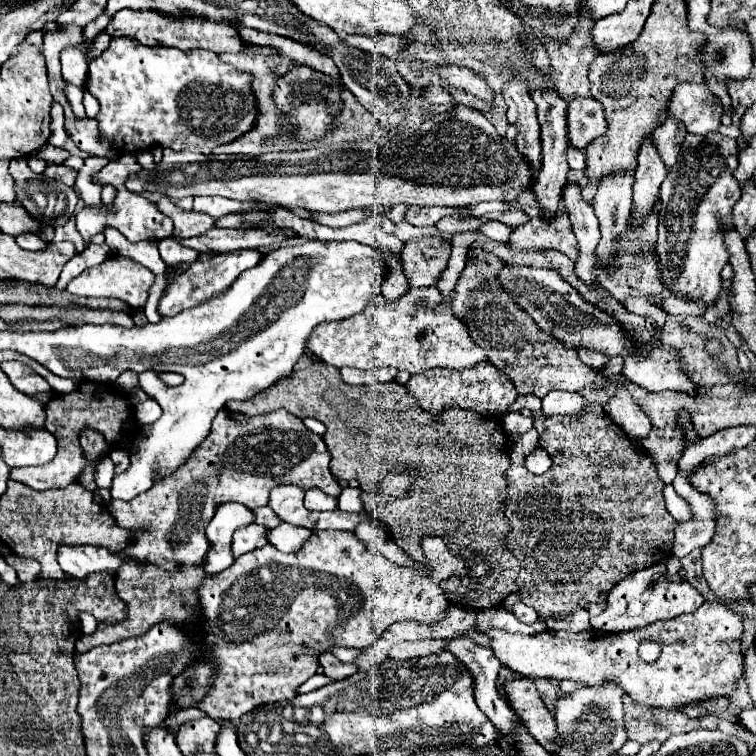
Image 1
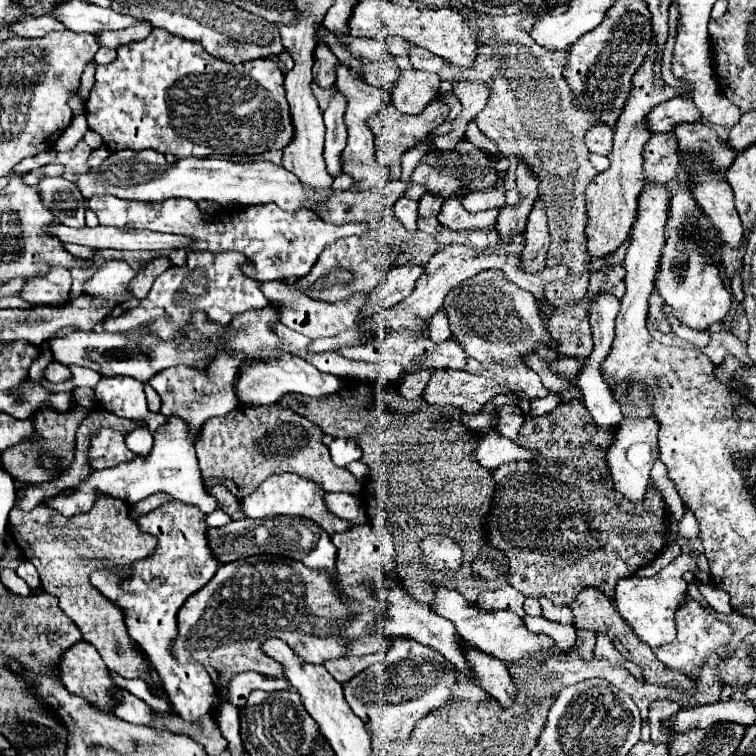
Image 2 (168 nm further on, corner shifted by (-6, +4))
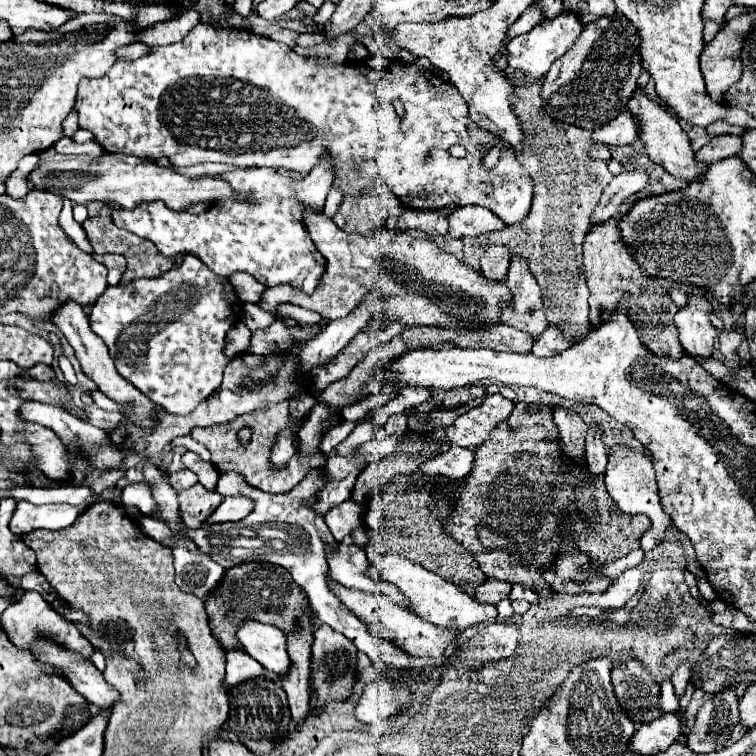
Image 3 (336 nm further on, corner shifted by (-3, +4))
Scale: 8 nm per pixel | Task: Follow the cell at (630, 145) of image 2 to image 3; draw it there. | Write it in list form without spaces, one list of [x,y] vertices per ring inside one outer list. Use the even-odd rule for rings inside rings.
[[[609,219],[607,223],[601,223],[601,225],[593,225],[589,229],[583,243],[583,267],[585,267],[583,273],[587,279],[587,287],[591,291],[589,321],[593,327],[607,323],[609,315],[619,309],[621,297],[629,293],[627,311],[629,311],[631,323],[639,331],[641,343],[647,345],[647,349],[653,355],[665,355],[671,359],[679,359],[679,355],[683,355],[683,349],[679,345],[677,331],[675,331],[675,321],[673,321],[677,305],[673,303],[673,299],[669,297],[667,289],[661,283],[658,284],[656,280],[647,277],[639,269],[635,259],[629,255],[629,249],[621,241],[615,219]]]

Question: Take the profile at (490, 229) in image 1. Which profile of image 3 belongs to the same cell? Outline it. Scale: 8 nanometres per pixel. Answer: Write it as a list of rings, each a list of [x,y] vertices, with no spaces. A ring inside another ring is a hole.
[[[467,205],[461,209],[455,209],[449,217],[449,235],[451,237],[475,237],[481,233],[501,231],[507,225],[485,207],[479,205]]]

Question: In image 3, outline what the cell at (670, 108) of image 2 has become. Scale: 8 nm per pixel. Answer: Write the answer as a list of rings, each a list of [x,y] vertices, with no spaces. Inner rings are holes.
[[[625,111],[619,117],[615,117],[611,123],[607,123],[605,127],[599,127],[591,133],[591,141],[593,143],[601,143],[607,147],[617,147],[617,145],[629,145],[639,137],[639,129],[637,129],[637,121],[635,117]]]

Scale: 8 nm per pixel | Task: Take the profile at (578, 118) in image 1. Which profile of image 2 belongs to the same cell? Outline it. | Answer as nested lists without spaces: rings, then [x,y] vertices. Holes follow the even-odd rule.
[[[596,123],[586,131],[586,147],[592,153],[608,155],[612,149],[612,127],[606,123]]]

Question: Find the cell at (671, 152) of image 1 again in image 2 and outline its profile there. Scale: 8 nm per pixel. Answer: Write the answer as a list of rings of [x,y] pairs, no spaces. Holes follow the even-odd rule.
[[[672,133],[652,135],[644,147],[644,183],[668,183],[680,169],[678,139]]]

